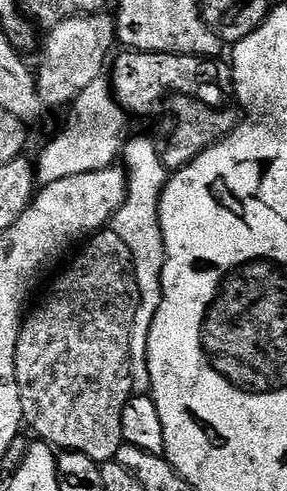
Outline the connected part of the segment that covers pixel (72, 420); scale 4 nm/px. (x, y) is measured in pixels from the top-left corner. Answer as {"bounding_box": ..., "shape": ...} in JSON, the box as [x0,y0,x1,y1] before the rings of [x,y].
{"bounding_box":[16,230,144,462],"shape":[[[113,230],[95,232],[93,236],[89,237],[77,249],[77,252],[78,257],[70,265],[67,263],[61,269],[61,272],[63,271],[62,277],[51,286],[50,293],[46,296],[46,301],[31,316],[29,313],[25,317],[22,325],[22,334],[18,339],[16,348],[16,380],[20,386],[23,421],[28,425],[28,428],[30,424],[31,430],[38,435],[35,437],[39,441],[45,442],[58,450],[88,454],[88,458],[93,460],[110,462],[117,457],[120,446],[124,442],[122,438],[124,406],[130,401],[131,396],[135,395],[133,388],[135,377],[130,374],[130,347],[134,344],[134,327],[138,324],[138,315],[144,312],[142,291],[136,278],[136,266],[132,258],[132,250],[128,250],[128,246],[124,246],[124,238],[120,238],[120,234],[116,234]]]}

